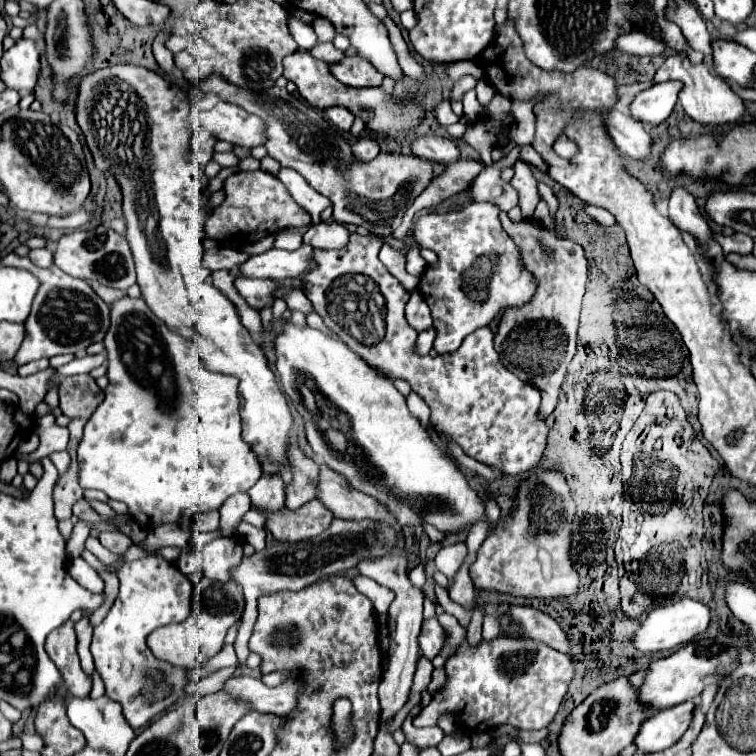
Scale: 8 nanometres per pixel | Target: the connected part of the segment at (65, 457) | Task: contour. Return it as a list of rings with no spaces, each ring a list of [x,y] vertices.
[[[66,451],[52,453],[52,455],[50,455],[50,459],[52,459],[52,463],[56,465],[56,469],[58,469],[58,473],[60,473],[60,475],[62,475],[62,473],[68,469],[68,465],[70,465],[70,455],[68,455]]]

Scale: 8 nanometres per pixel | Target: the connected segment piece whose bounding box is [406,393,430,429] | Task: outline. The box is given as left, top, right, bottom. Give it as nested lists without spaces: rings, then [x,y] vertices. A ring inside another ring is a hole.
[[[410,393],[410,395],[406,397],[406,401],[408,401],[410,411],[420,419],[422,427],[428,429],[428,425],[430,425],[430,409],[428,409],[428,405],[422,401],[422,397],[418,397],[416,393]]]

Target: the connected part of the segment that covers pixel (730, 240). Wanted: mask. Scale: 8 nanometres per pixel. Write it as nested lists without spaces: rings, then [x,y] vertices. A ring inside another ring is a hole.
[[[734,233],[732,237],[726,235],[714,235],[714,239],[718,241],[718,245],[722,247],[724,255],[728,253],[752,253],[752,237],[744,235],[744,233]]]

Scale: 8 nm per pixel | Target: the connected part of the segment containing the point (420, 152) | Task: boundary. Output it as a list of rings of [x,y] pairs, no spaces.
[[[416,137],[412,141],[412,151],[418,157],[426,157],[444,167],[460,159],[458,145],[446,137]]]

